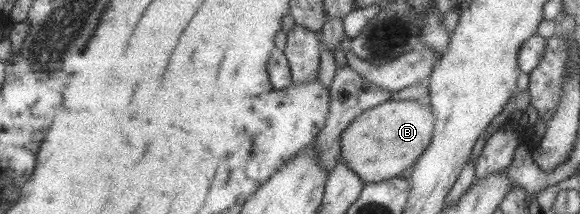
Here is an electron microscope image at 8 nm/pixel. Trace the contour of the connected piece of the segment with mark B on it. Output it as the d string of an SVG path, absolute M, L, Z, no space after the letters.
M389 100L369 108L355 116L349 126L341 132L339 136L339 149L341 156L339 161L343 161L355 175L361 179L361 183L378 183L393 177L401 176L405 168L412 166L427 148L431 140L431 130L433 130L433 114L429 103L418 104L415 100L399 100L397 102Z

